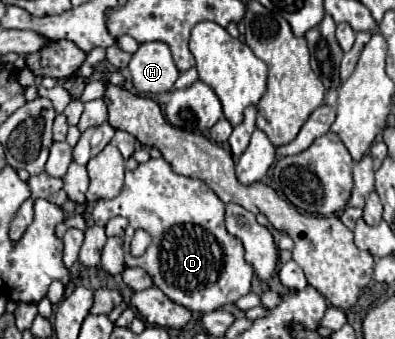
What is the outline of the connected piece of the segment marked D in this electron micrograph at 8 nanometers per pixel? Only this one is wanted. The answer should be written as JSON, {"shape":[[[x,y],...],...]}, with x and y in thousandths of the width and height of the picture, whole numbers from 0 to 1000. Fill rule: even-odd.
{"shape":[[[405,463],[354,481],[339,504],[319,510],[319,546],[294,587],[258,587],[238,605],[233,640],[243,664],[268,664],[284,640],[319,640],[324,681],[314,693],[319,735],[319,788],[359,788],[385,817],[390,841],[410,853],[441,894],[471,906],[486,923],[527,923],[557,912],[577,894],[592,894],[603,876],[623,870],[638,847],[643,794],[618,764],[618,723],[608,705],[587,699],[567,670],[567,617],[572,605],[552,587],[552,575],[506,528],[466,522],[435,504],[435,493]],[[344,676],[370,676],[385,693],[385,717],[359,758],[329,752],[329,705]]]}

